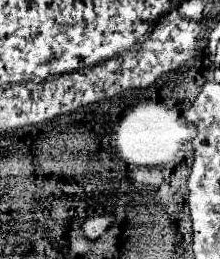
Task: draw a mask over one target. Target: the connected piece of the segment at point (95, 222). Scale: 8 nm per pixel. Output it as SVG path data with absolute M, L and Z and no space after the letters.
M104 211L102 215L90 215L84 223L82 223L82 235L90 241L96 241L98 237L102 237L104 231L108 231L112 225L116 223L116 217L108 211Z

